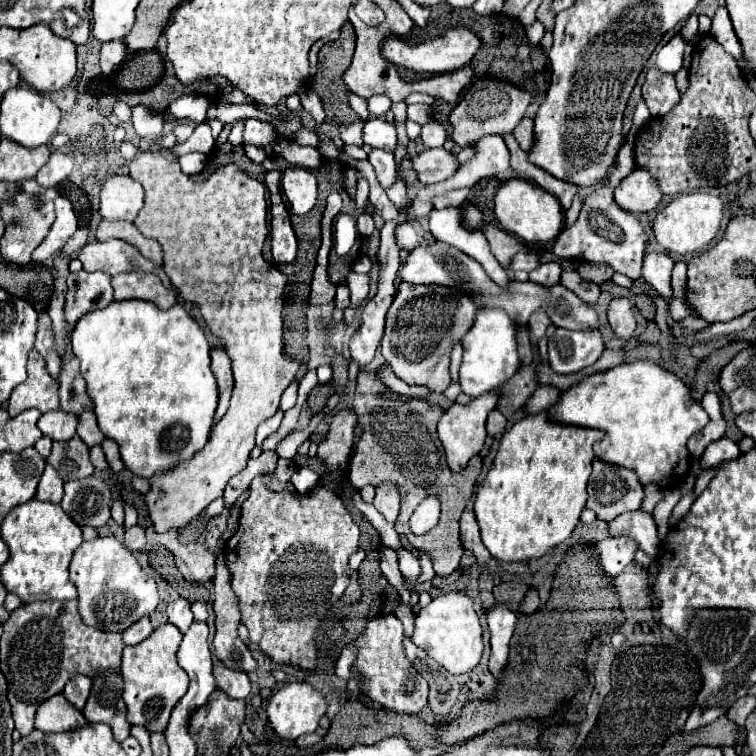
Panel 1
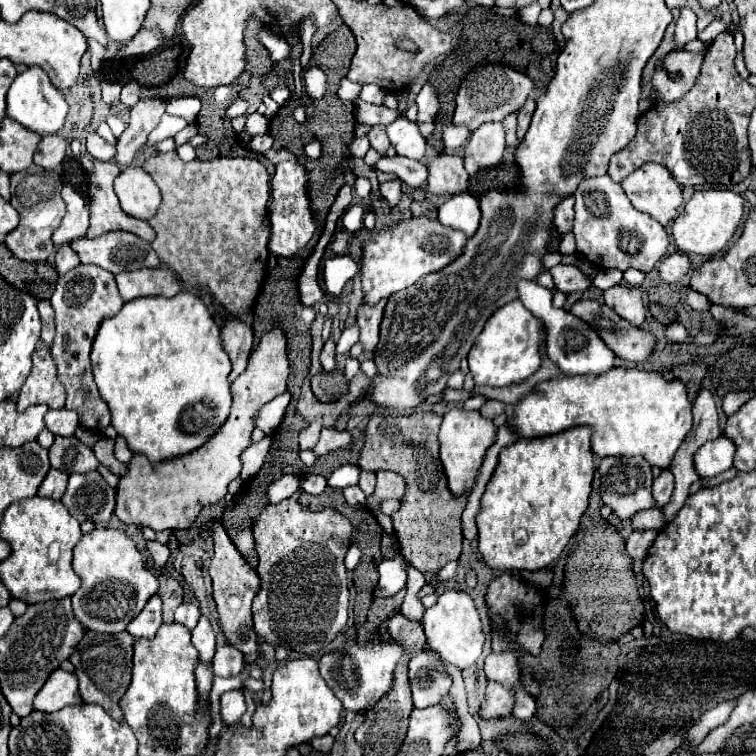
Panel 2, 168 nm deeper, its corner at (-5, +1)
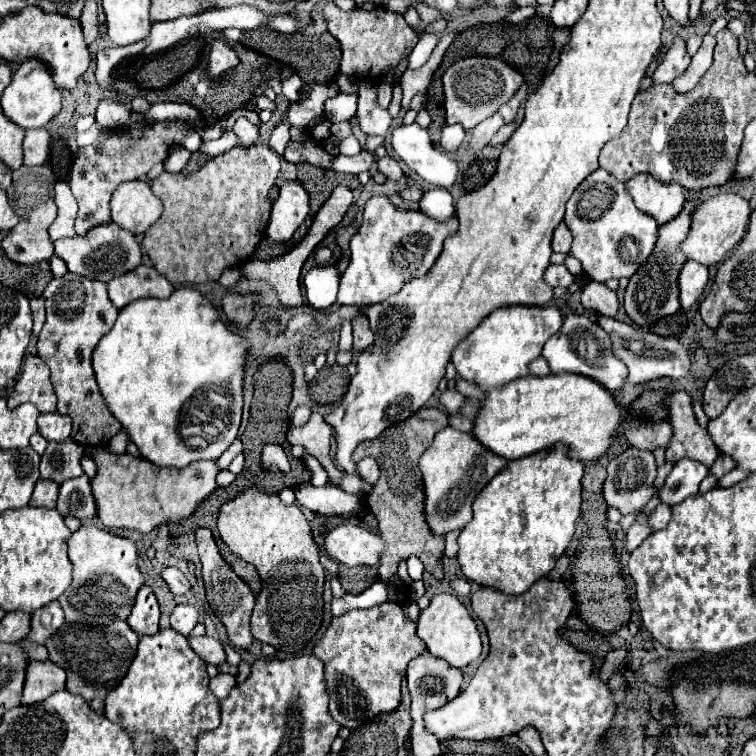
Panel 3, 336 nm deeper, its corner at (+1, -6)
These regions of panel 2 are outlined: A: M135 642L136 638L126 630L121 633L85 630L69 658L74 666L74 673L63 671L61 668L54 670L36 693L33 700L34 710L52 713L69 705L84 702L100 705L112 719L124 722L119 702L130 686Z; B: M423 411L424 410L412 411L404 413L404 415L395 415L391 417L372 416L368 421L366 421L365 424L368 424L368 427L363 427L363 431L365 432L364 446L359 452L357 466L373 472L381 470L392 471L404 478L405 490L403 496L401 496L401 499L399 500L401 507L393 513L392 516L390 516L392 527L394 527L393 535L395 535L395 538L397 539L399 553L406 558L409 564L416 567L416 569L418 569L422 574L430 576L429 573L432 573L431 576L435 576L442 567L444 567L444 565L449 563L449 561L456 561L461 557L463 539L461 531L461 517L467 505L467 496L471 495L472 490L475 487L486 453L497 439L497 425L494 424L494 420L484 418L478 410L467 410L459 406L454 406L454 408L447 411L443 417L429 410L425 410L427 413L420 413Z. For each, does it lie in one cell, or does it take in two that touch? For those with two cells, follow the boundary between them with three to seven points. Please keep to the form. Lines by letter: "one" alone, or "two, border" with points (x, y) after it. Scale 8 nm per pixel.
A: two, border (75, 673), (78, 681), (78, 692), (82, 702)
B: two, border (443, 417), (438, 428), (437, 453), (447, 488), (454, 496), (466, 496)

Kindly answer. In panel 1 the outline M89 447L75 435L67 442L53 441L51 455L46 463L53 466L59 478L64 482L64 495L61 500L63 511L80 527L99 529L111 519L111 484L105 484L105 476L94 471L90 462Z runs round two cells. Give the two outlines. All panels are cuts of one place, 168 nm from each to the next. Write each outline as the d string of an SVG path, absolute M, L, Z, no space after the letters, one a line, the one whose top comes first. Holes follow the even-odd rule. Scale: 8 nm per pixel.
M78 434L67 442L53 441L51 455L47 457L46 463L53 466L64 483L87 478L95 473L89 450Z
M95 472L87 478L64 483L63 511L80 527L99 529L111 519L111 484Z

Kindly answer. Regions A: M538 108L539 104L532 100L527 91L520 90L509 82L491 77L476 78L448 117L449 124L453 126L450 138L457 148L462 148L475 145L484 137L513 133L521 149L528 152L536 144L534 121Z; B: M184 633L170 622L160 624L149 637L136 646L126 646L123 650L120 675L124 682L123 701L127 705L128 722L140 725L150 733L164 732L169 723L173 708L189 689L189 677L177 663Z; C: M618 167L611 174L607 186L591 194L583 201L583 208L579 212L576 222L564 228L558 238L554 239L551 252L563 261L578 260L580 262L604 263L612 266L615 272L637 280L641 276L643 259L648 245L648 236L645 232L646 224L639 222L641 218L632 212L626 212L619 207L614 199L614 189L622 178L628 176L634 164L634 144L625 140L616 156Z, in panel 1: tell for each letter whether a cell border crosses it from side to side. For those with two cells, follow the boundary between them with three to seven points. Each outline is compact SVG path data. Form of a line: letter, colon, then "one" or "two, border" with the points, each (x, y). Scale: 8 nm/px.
A: two, border (532, 100), (526, 108), (524, 116), (511, 132)
B: one
C: one

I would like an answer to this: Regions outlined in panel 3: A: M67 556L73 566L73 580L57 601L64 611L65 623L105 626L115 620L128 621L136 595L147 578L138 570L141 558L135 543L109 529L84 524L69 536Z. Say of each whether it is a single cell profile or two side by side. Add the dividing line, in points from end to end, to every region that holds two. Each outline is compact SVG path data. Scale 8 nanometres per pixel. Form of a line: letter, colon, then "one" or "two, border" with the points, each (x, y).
A: one

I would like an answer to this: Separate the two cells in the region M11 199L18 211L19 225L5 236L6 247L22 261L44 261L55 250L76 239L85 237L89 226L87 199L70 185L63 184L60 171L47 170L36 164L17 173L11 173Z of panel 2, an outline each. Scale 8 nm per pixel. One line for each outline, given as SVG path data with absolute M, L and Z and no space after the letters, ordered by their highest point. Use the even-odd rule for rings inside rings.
M32 164L24 171L11 173L10 181L9 202L18 211L19 225L5 236L5 245L22 261L44 261L55 255L56 248L51 237L66 213L66 204L61 197L63 181L60 171L43 169Z
M63 184L61 197L66 204L66 213L51 237L56 249L71 243L71 241L85 237L89 226L87 199L82 197L80 193L76 192L74 188L67 184Z

